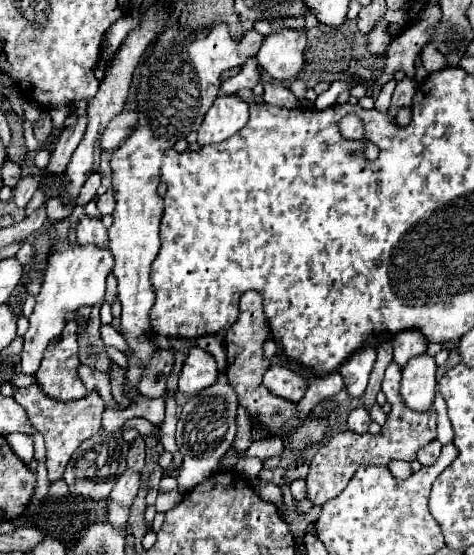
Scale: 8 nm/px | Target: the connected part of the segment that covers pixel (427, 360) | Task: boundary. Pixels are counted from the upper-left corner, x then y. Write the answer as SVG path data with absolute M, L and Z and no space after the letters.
M429 354L415 356L403 366L401 396L409 408L417 412L429 410L435 398L435 370L435 358Z

